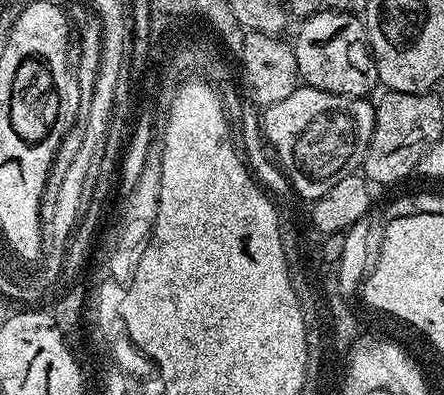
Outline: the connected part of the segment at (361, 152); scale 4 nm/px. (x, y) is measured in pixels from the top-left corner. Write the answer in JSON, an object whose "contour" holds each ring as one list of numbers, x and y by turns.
{"contour":[[304,83,298,84,297,89,287,95,287,99,279,99,279,103,264,106,263,116,268,120,268,128,263,132,263,137,268,148,275,155,287,155,287,143,291,143,295,133,299,133,299,129,303,129,307,121,319,113,327,113,327,119,341,119,341,129,353,129,353,133,357,131,357,147,353,149,355,155,347,157,347,171,341,171,339,179,356,174,362,168,365,152,375,131,375,105,364,97,348,97,331,91,319,91]]}

